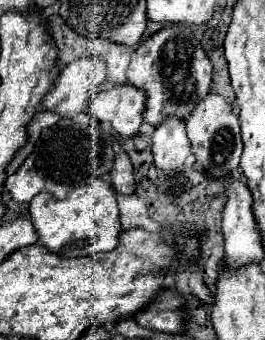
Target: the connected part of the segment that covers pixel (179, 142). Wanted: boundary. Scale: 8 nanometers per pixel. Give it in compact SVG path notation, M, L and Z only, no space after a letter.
M167 118L153 134L153 158L155 166L169 176L175 176L185 166L187 156L191 154L191 144L185 134L185 122L177 118Z

